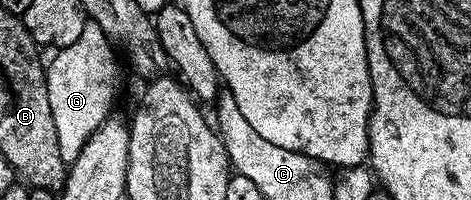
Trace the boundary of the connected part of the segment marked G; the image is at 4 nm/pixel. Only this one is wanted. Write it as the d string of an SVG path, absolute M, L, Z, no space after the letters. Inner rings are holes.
M86 21L79 40L70 46L62 46L50 62L47 62L45 83L51 104L51 116L55 116L55 132L59 154L71 164L81 151L81 146L110 117L113 93L117 90L117 64L113 60L114 47L99 28L99 24Z

